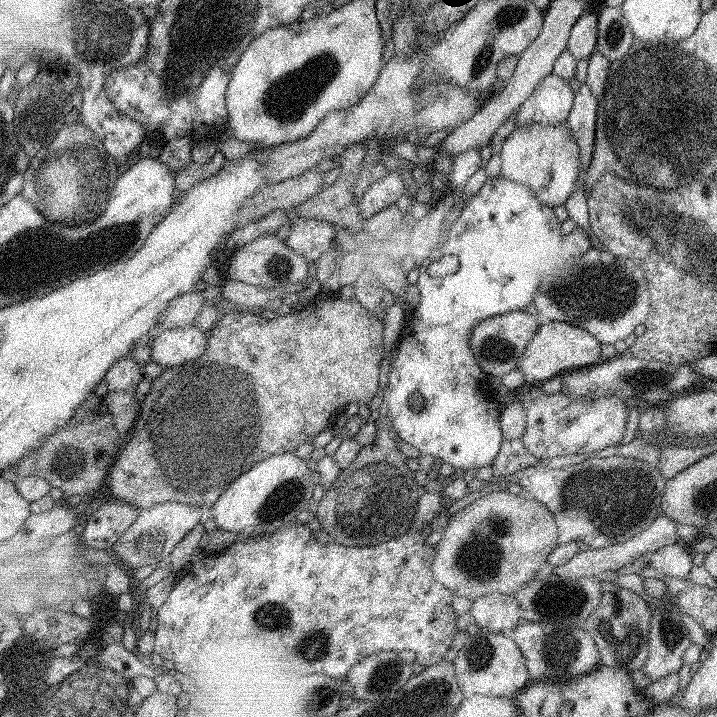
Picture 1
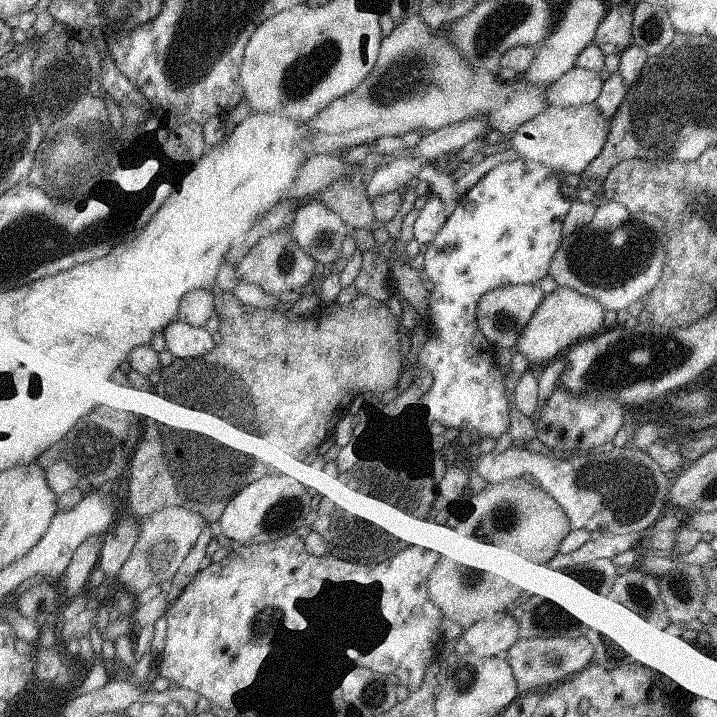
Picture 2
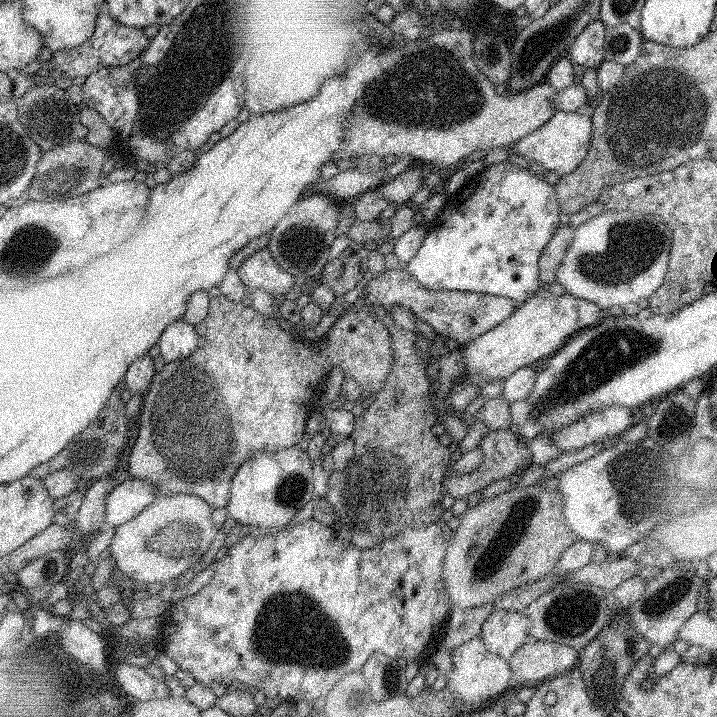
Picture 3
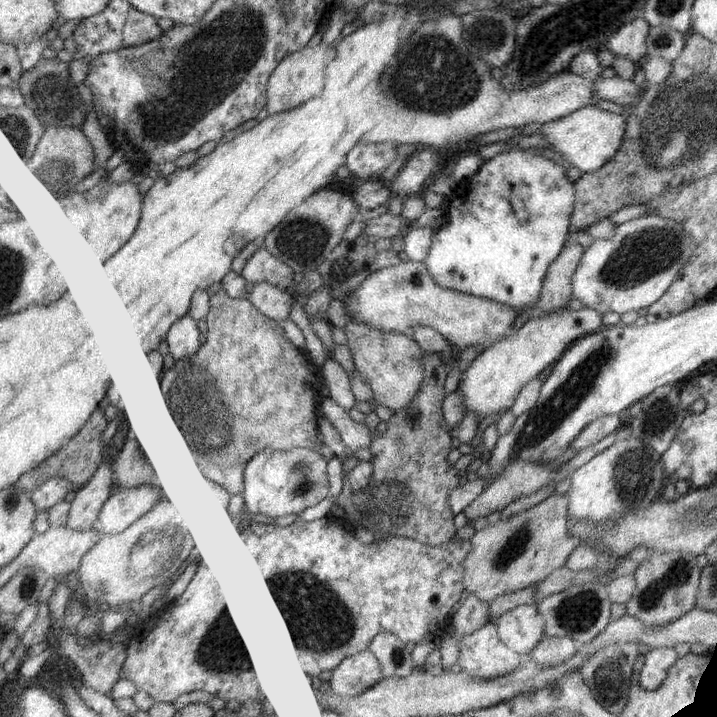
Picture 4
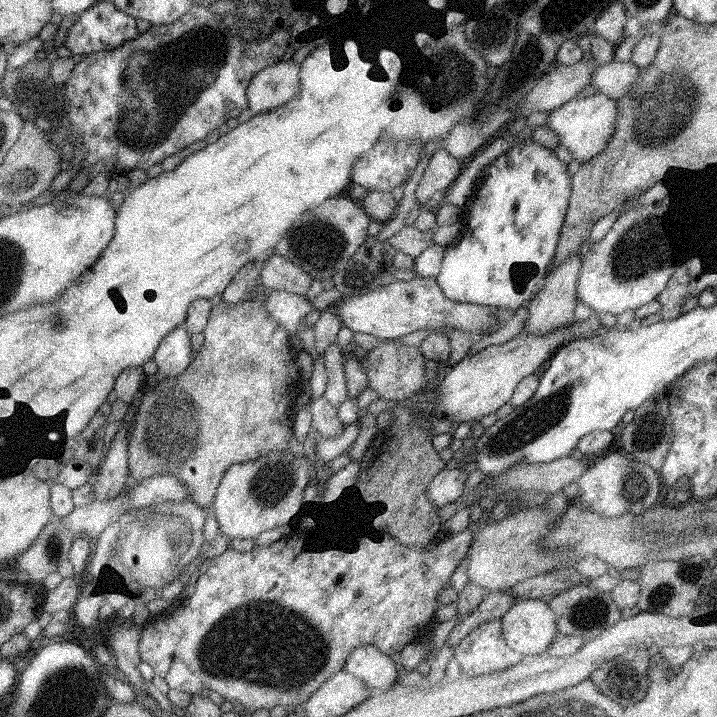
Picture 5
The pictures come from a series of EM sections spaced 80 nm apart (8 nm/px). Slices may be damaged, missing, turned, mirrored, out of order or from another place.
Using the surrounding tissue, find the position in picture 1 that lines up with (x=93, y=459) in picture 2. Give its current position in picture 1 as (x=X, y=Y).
(x=68, y=472)

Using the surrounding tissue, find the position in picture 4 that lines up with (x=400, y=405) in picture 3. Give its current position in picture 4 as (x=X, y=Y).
(x=417, y=429)

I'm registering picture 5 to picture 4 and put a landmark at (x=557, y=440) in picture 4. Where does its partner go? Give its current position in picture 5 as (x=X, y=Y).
(x=551, y=440)

